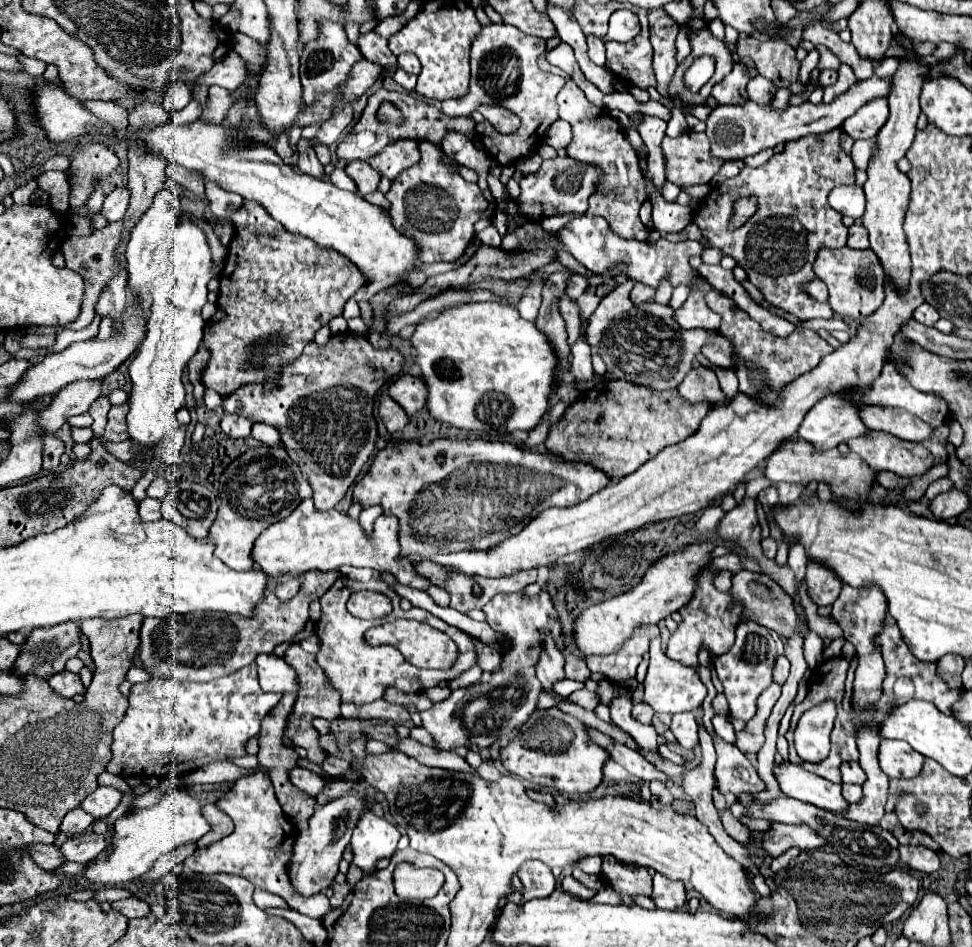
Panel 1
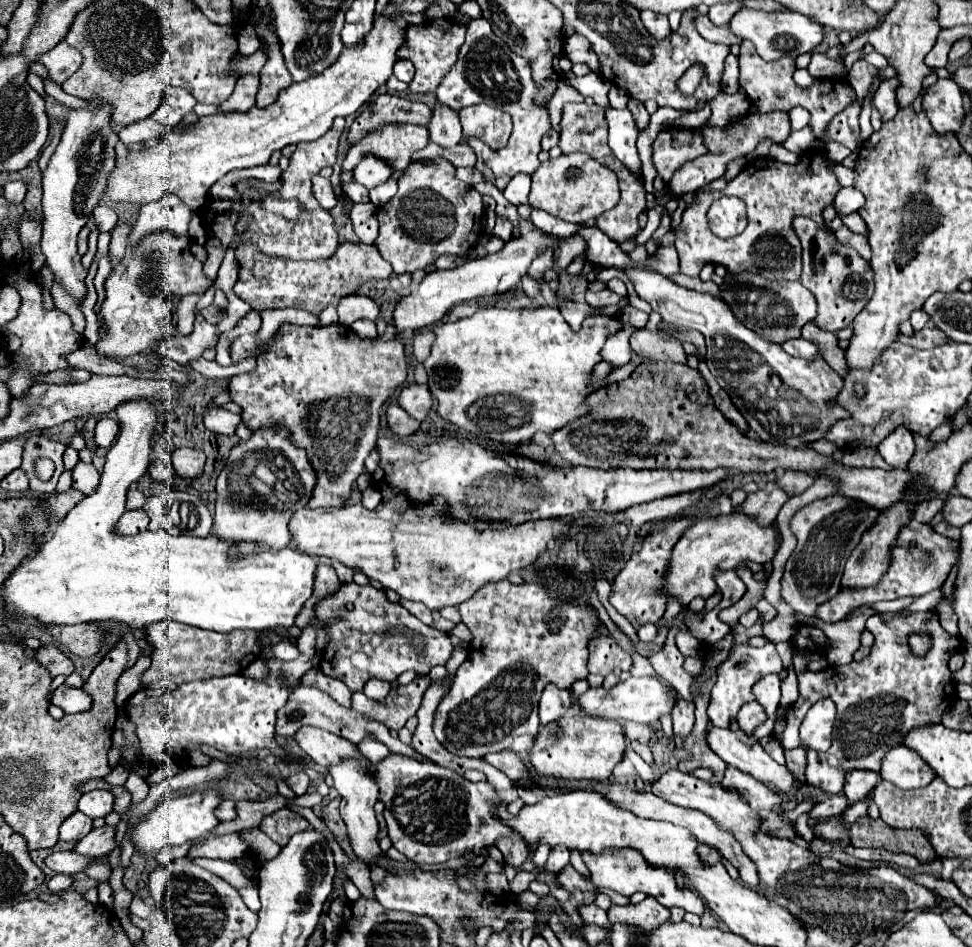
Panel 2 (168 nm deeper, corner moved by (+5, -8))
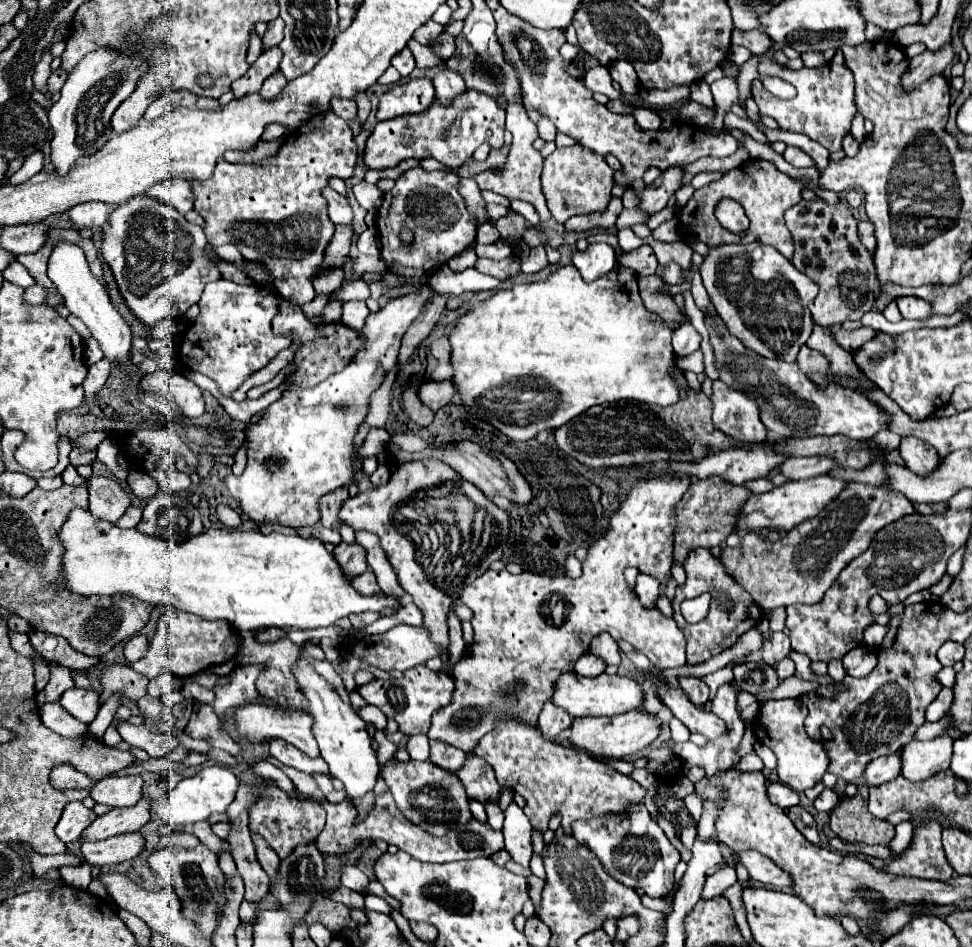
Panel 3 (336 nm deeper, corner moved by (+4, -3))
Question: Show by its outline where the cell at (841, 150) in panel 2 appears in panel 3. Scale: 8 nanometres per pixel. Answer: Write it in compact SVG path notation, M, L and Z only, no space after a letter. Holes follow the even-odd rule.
M764 59L758 67L760 75L770 75L770 77L780 77L782 81L788 81L790 85L796 87L798 95L790 101L782 101L776 95L772 95L760 79L754 79L752 83L752 97L760 109L762 115L774 117L784 131L792 133L802 133L808 135L812 141L818 141L824 145L828 151L840 151L842 149L842 139L850 133L852 119L856 115L854 109L854 79L850 77L850 69L846 65L836 65L836 63L826 63L816 69L802 67L800 71L784 69L770 59Z

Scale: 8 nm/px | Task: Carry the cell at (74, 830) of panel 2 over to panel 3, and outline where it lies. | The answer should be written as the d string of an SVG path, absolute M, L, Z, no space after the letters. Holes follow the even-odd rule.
M74 801L68 803L62 811L62 817L56 825L56 835L64 841L64 843L74 843L82 839L84 829L96 819L96 813L88 807L84 807L82 803Z

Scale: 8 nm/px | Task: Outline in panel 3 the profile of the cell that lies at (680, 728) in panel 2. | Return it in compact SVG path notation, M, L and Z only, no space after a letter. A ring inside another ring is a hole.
M678 677L678 683L680 683L680 687L686 691L686 695L688 695L696 705L708 701L710 689L708 689L708 685L706 685L700 677Z

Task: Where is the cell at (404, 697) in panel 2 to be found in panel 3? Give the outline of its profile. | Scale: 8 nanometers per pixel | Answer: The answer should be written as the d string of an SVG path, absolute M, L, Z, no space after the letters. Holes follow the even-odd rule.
M416 665L414 669L404 671L402 679L390 679L390 681L374 679L374 681L358 687L356 691L370 705L376 705L386 717L392 717L400 725L402 733L416 735L416 733L426 733L430 727L432 713L450 703L452 691L454 691L454 681L444 671L430 671L426 665Z

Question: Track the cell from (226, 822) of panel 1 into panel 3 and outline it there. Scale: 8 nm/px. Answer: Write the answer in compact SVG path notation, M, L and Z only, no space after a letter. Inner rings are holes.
M252 835L252 841L254 841L254 845L256 845L258 861L262 863L262 867L266 869L266 873L268 873L270 877L276 875L276 873L278 873L278 867L280 867L280 859L278 859L278 855L276 855L272 849L266 849L262 837L254 837L254 835Z

